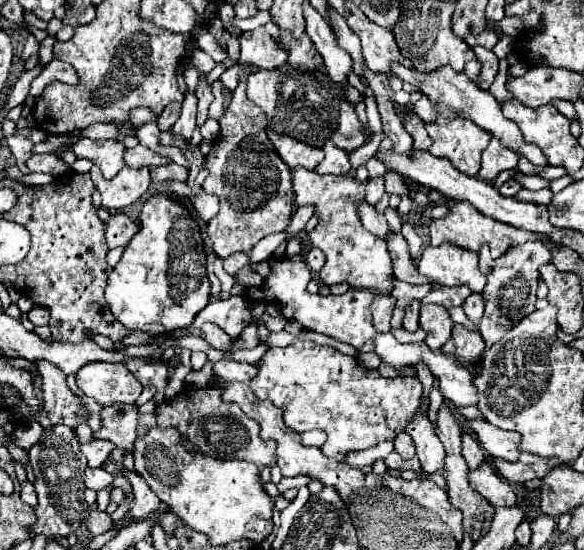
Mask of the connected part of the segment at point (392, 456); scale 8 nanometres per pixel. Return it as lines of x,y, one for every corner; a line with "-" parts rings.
391,451
391,453
385,457
385,463
387,463
387,467
397,469
397,471
403,471
403,469
413,469
413,471
422,470
417,456
414,456
413,459
405,460
401,459
401,455
399,455
397,451

